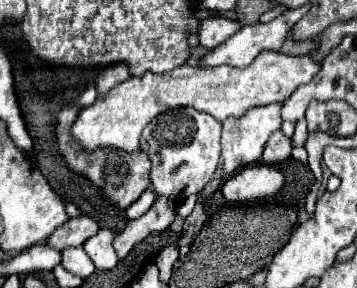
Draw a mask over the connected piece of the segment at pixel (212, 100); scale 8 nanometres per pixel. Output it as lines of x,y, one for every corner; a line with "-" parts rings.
263,50
257,60
247,68
199,68
183,64
161,74
145,72
143,76
131,76
129,80
117,84
105,96
97,98
91,106
83,108
71,126
71,136
83,150
117,148
123,152
137,152
139,138
147,122
169,108
189,106
207,112
223,122
229,116
243,116
247,108
253,106
285,102
319,70
321,64
315,62
311,56
287,56
281,52

